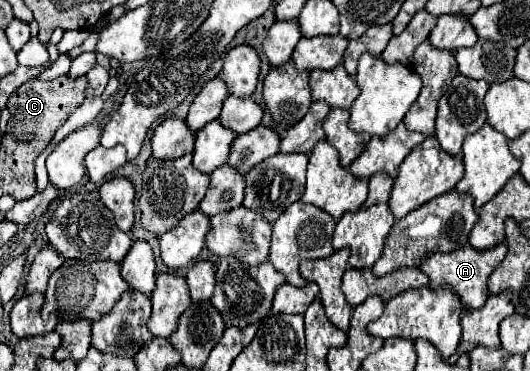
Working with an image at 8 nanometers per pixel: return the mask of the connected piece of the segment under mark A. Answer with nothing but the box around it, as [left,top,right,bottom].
[421,243,507,309]

